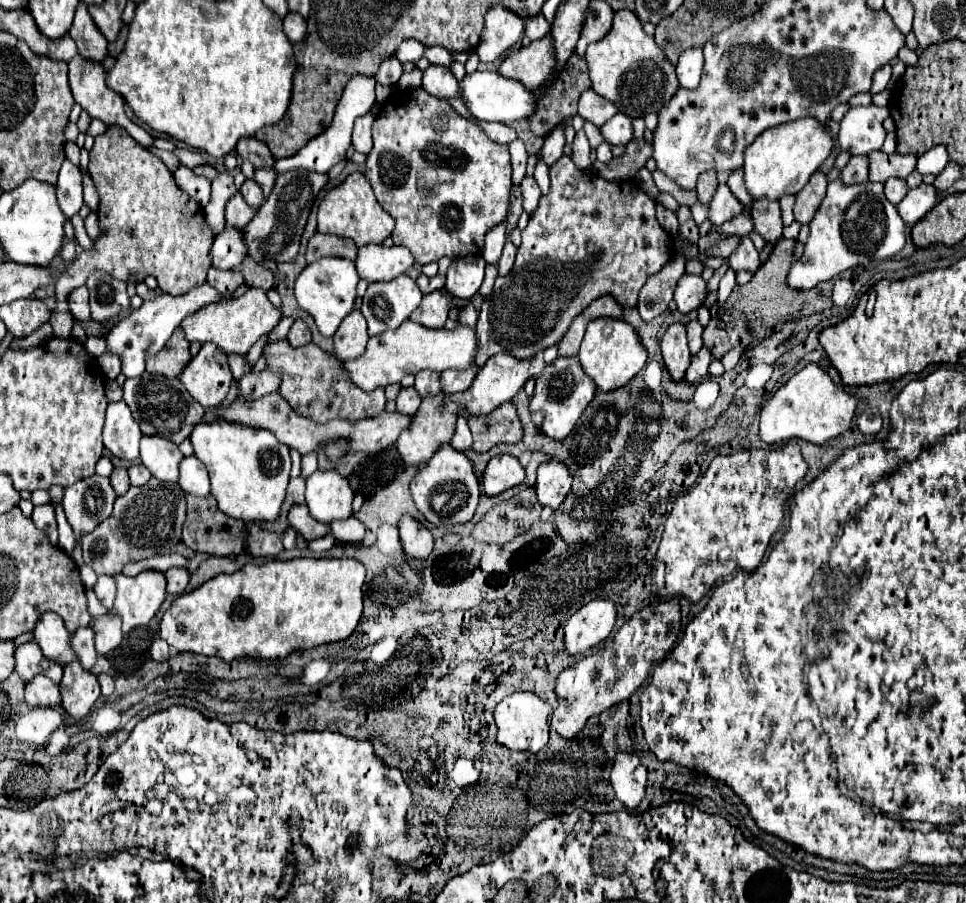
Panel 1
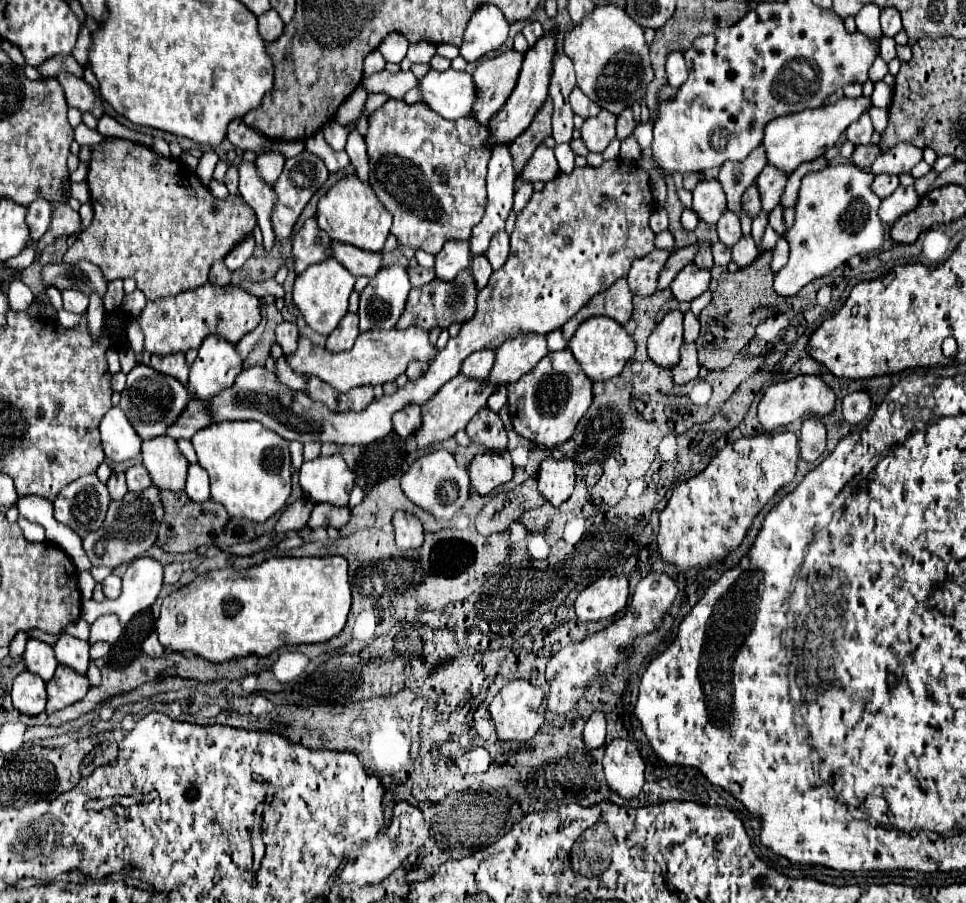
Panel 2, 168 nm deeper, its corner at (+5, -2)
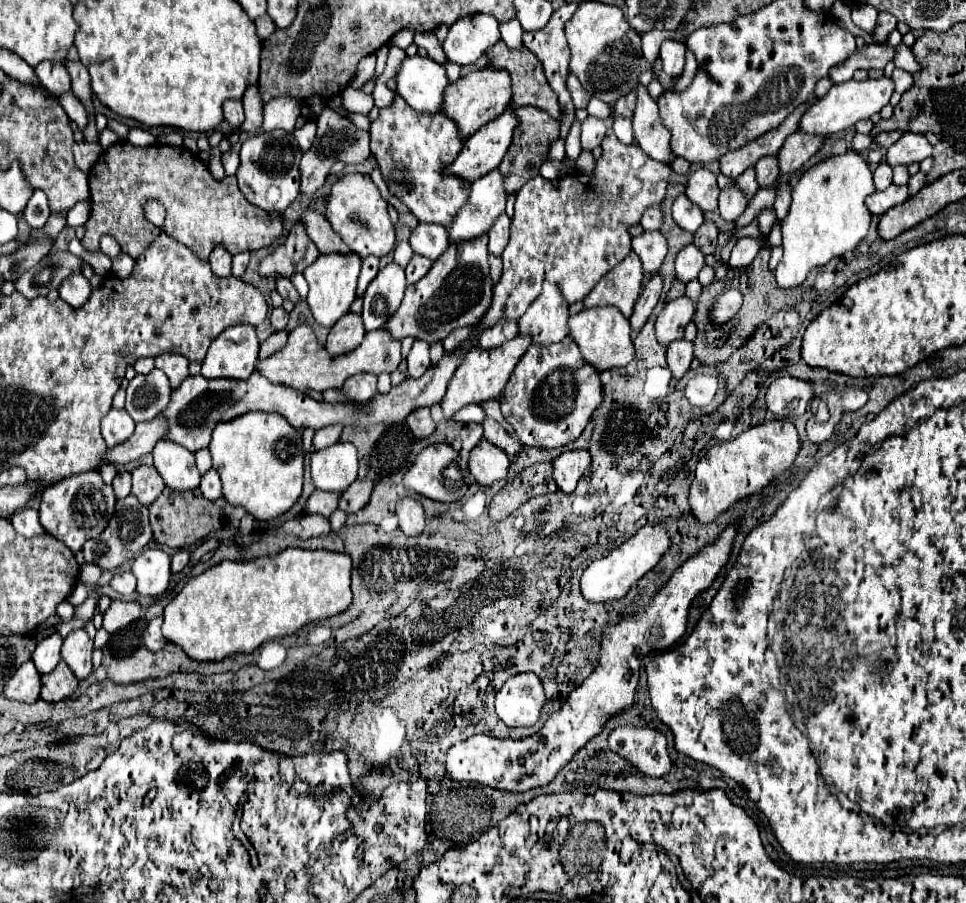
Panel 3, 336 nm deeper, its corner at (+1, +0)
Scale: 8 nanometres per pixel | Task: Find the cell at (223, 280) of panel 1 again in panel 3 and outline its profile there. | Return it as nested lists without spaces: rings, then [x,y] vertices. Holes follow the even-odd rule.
[[[214,248],[210,254],[210,266],[216,276],[230,276],[232,274],[232,256],[224,248]]]

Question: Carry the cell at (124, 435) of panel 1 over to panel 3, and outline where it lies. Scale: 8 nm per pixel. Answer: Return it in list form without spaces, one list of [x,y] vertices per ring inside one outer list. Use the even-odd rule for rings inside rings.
[[[112,408],[102,418],[102,436],[108,448],[116,448],[126,440],[130,440],[130,436],[134,434],[134,428],[136,428],[136,422],[124,410],[118,410],[118,408]]]

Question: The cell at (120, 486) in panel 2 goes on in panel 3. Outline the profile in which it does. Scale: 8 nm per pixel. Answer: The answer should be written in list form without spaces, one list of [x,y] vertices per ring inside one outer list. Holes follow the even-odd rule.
[[[126,470],[118,472],[118,476],[112,482],[112,488],[114,488],[116,498],[126,498],[130,494],[130,472]]]

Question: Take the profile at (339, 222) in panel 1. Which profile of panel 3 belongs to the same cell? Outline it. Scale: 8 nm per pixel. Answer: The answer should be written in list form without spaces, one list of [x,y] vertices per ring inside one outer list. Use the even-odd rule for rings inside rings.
[[[346,174],[332,186],[326,200],[326,218],[352,252],[362,258],[370,254],[380,258],[394,248],[394,226],[388,216],[388,202],[382,198],[368,174]]]

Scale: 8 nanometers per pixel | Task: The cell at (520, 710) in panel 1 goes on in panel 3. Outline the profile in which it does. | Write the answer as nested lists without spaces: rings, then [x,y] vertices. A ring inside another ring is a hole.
[[[530,672],[510,678],[502,686],[502,690],[496,692],[496,714],[510,728],[534,726],[540,720],[540,712],[542,712],[544,704],[546,704],[546,696],[544,696],[542,682],[540,682],[540,678],[536,674],[530,674]]]

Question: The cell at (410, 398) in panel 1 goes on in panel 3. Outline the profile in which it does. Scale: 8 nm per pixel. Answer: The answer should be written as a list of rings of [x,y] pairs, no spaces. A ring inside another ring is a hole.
[[[418,408],[410,412],[410,416],[406,418],[406,424],[410,432],[414,432],[414,436],[418,438],[428,438],[436,428],[436,422],[430,416],[430,408]]]

